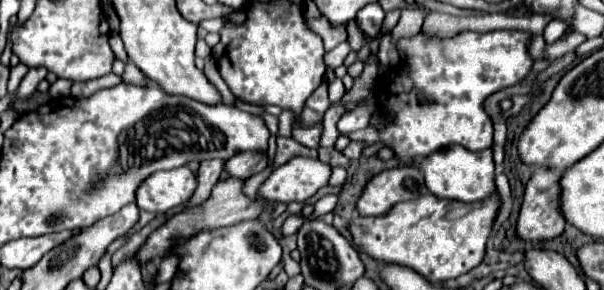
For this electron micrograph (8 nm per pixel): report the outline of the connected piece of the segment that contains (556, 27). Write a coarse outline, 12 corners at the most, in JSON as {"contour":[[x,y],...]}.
{"contour":[[552,20],[544,30],[548,44],[557,41],[567,29],[561,20]]}

